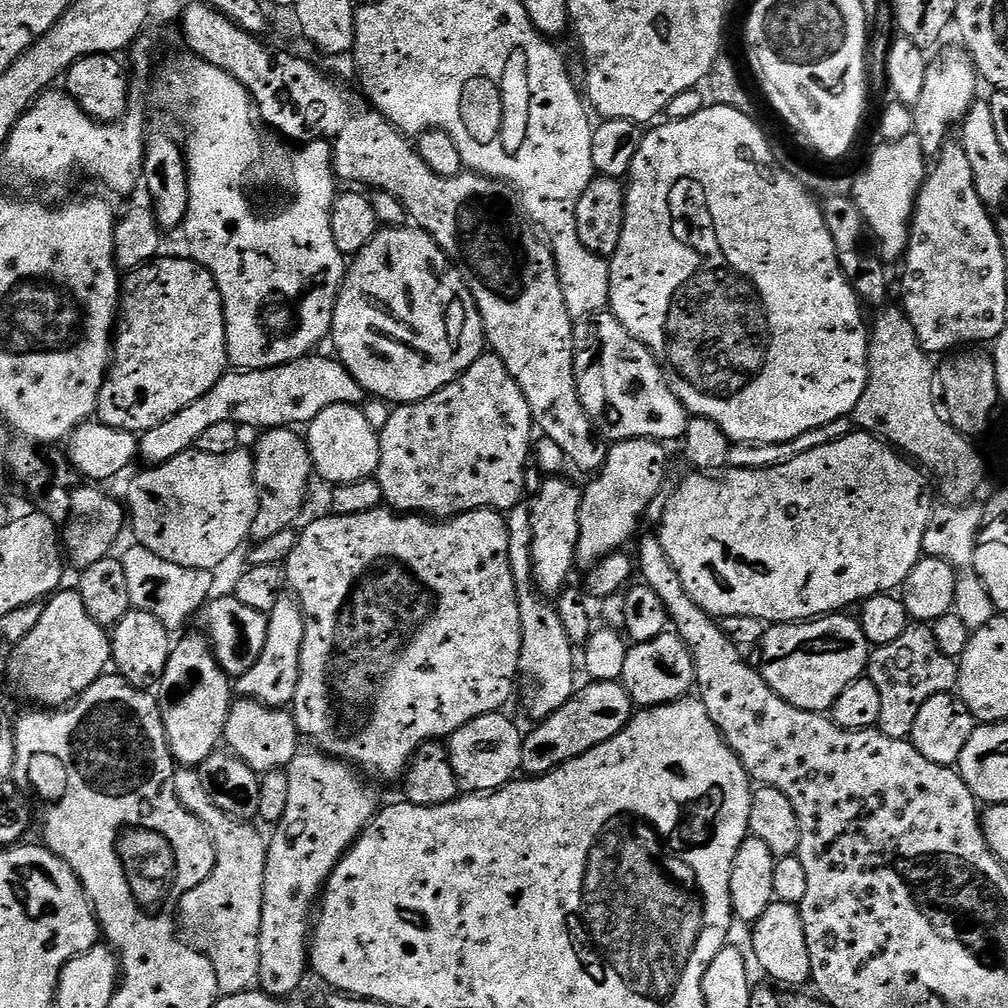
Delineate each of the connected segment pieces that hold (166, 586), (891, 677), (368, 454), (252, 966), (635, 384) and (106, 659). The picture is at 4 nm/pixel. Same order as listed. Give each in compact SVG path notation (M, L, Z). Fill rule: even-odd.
M133 544L125 553L121 553L119 559L122 562L122 570L126 573L132 608L139 612L154 614L154 618L162 622L168 632L173 634L181 631L180 628L196 611L197 615L213 595L213 571L175 566L165 559L158 558L153 551L139 544Z
M920 622L909 626L895 642L876 648L869 655L866 676L874 682L882 702L878 725L880 732L890 738L907 740L914 730L918 710L922 710L922 706L926 706L934 694L952 692L956 688L956 679L960 677L960 670L955 659L939 650L931 627Z
M335 404L326 410L322 410L318 414L318 418L314 418L306 426L306 443L308 452L312 456L315 475L321 476L328 483L328 486L370 480L375 477L380 461L380 437L366 422L363 407L354 404Z
M181 767L172 780L172 785L176 791L178 802L182 802L186 811L196 816L207 826L216 851L214 870L210 870L208 877L198 886L194 886L179 897L179 919L182 921L183 927L185 924L190 931L200 935L201 945L199 944L199 947L214 966L221 996L247 992L258 981L258 926L262 926L262 890L266 878L268 845L265 837L260 837L259 830L252 828L256 826L230 818L226 814L222 814L222 810L218 810L218 806L214 806L210 794L206 794L206 790L202 786L200 774L196 768Z
M608 310L598 312L591 318L577 319L572 333L576 351L576 389L586 414L601 436L612 442L634 438L661 442L683 441L690 413L684 409L674 390L670 390L660 363L652 357L651 350L641 340L630 335Z
M79 591L55 593L44 604L42 619L38 626L22 638L11 649L12 657L8 660L8 684L24 700L29 700L29 705L39 706L44 710L59 710L75 702L95 680L105 675L106 669L112 664L112 637L109 629L98 626L90 614L86 614L86 606L82 606Z

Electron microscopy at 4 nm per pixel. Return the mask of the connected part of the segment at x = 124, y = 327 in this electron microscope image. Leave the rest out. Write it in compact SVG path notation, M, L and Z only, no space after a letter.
M167 254L150 261L149 264L142 265L141 268L131 269L122 280L118 307L118 327L114 332L114 351L111 353L110 360L111 364L107 376L104 377L104 385L96 396L96 416L99 423L105 424L108 428L143 434L149 432L154 426L166 422L166 418L174 418L174 414L178 414L178 410L186 410L186 406L190 406L190 402L198 402L198 398L202 398L202 394L206 394L206 390L210 390L210 386L217 384L230 368L222 294L211 274L191 258L183 260L180 256L167 256Z

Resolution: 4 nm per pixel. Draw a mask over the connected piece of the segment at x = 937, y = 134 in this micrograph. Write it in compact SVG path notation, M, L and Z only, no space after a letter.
M955 47L944 49L936 60L934 58L929 63L921 97L912 106L913 133L918 136L922 152L927 158L939 155L941 146L949 139L952 126L957 127L963 121L980 94L977 92L980 87L979 73L972 59L963 47Z

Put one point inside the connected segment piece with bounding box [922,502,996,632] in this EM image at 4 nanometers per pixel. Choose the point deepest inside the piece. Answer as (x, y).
(952, 532)

